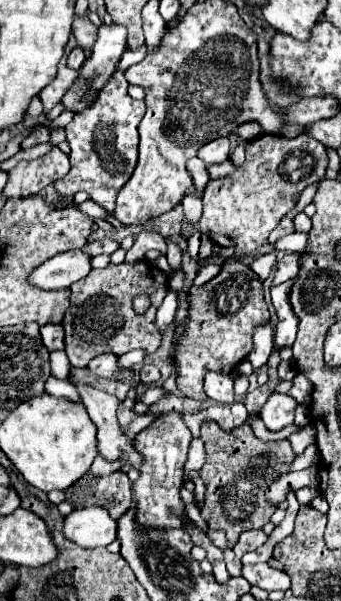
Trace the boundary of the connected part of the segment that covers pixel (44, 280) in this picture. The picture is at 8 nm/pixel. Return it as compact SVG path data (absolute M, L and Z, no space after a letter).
M84 249L58 253L36 267L28 281L40 289L66 289L90 273L90 259L92 257Z

